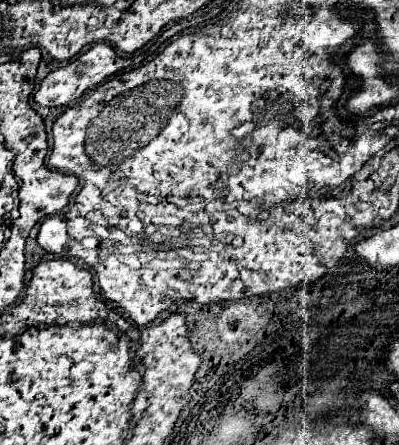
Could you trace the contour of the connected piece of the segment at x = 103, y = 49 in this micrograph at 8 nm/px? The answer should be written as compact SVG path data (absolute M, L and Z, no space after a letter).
M94 44L90 50L86 50L84 54L80 54L78 58L74 58L74 62L68 62L66 66L50 72L42 82L38 92L34 94L34 100L40 106L64 106L74 102L76 98L80 98L84 94L84 90L102 84L108 76L112 76L118 70L130 68L134 66L134 58L122 58L114 52L112 46L108 44Z

